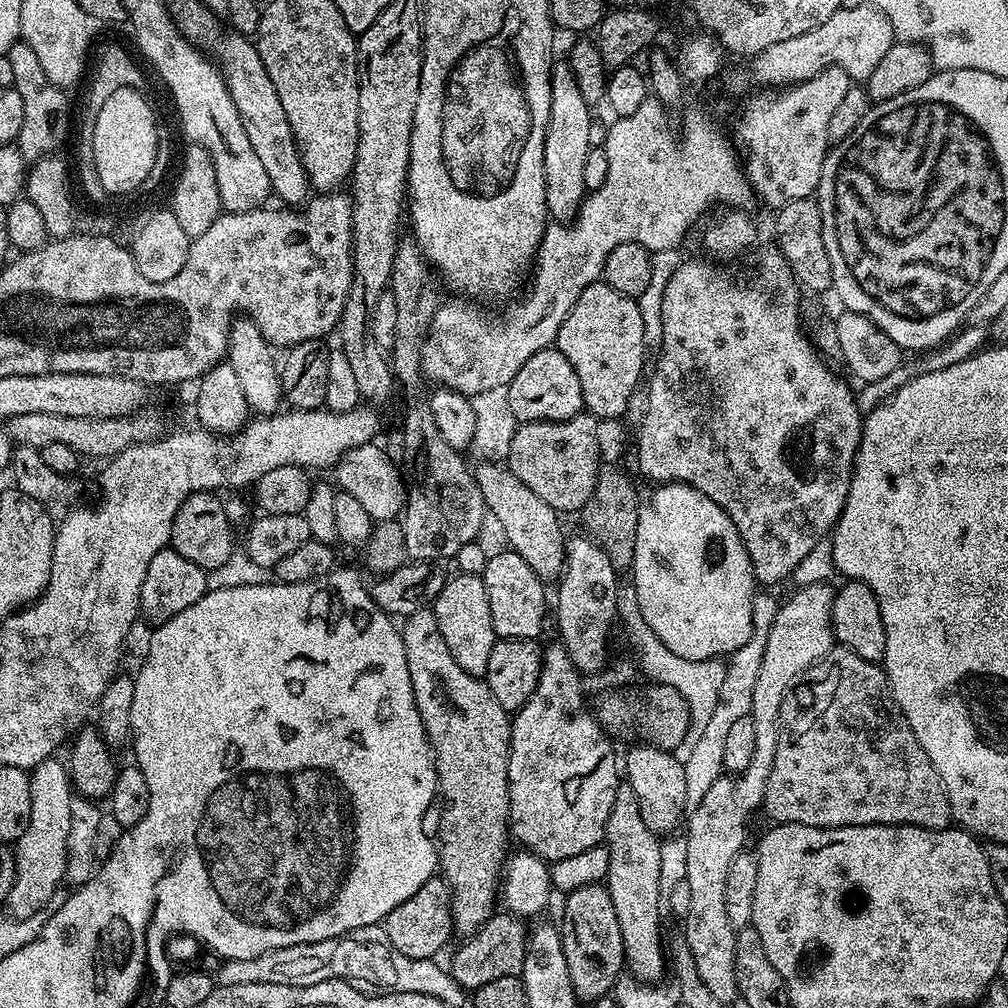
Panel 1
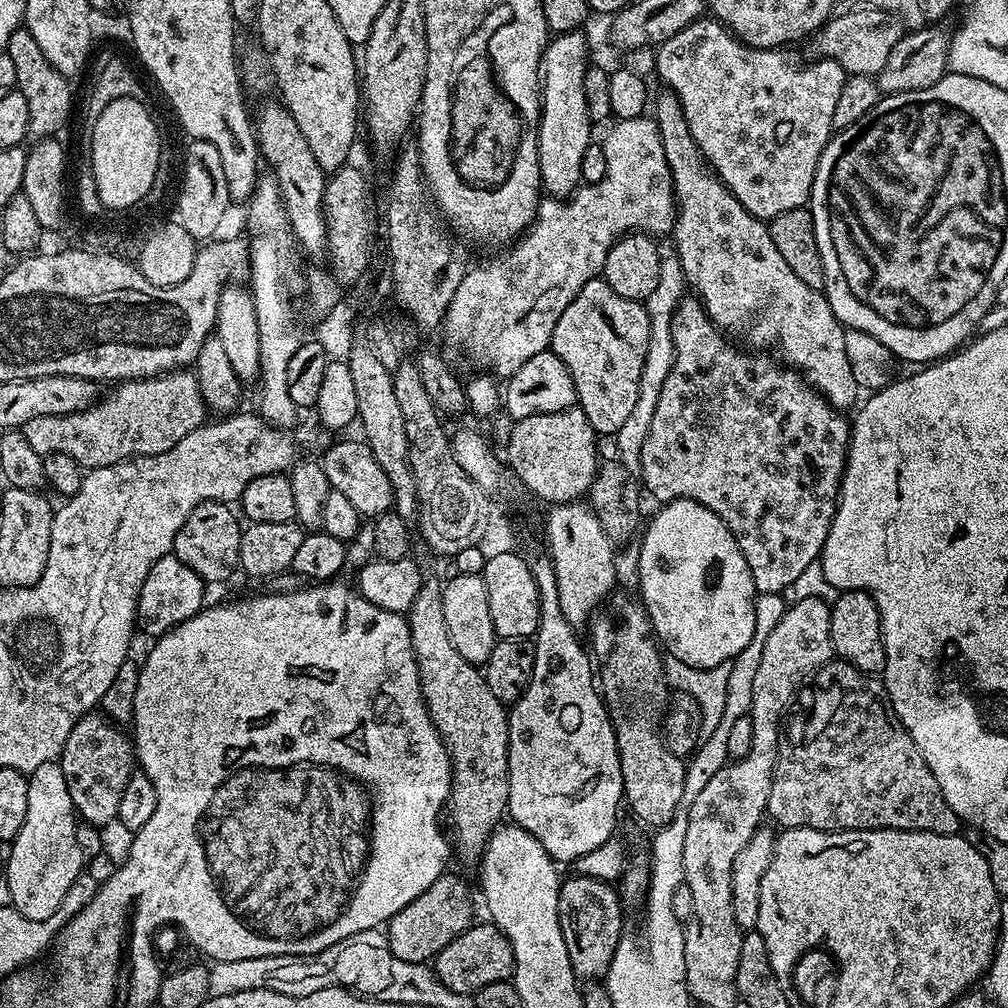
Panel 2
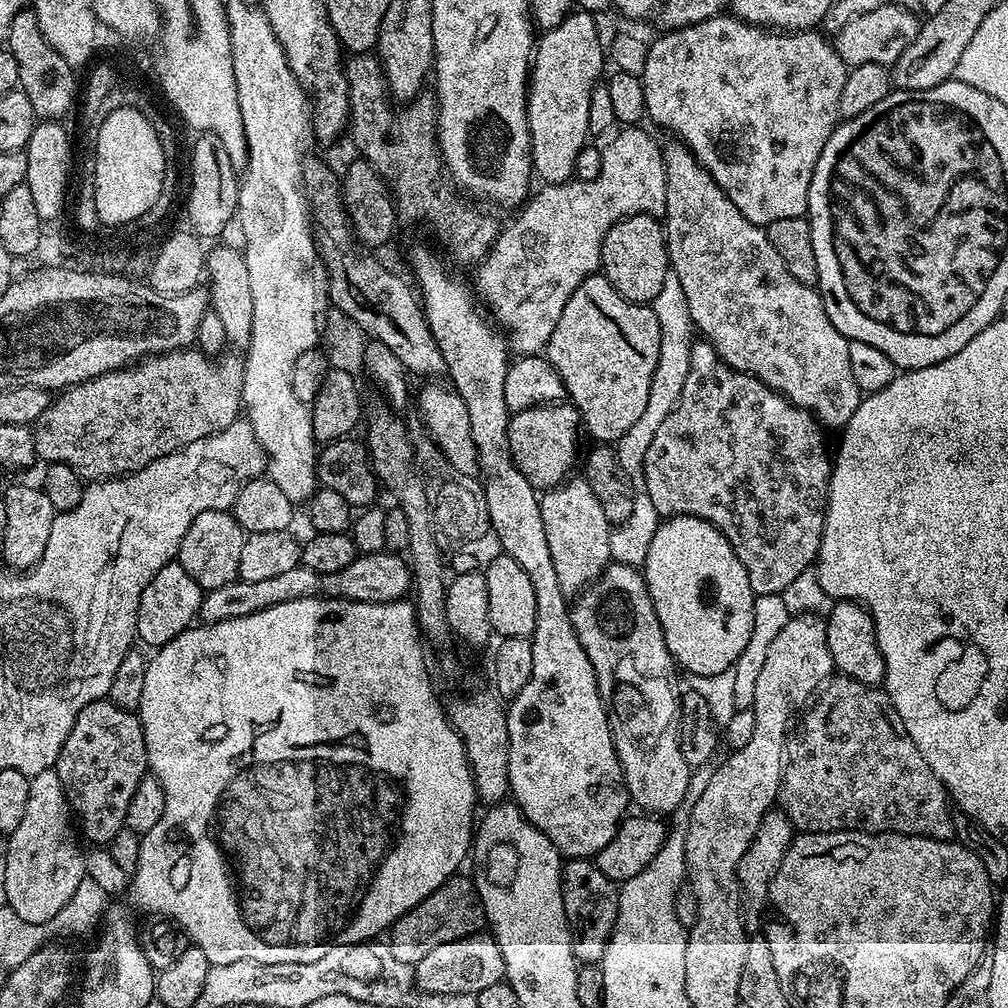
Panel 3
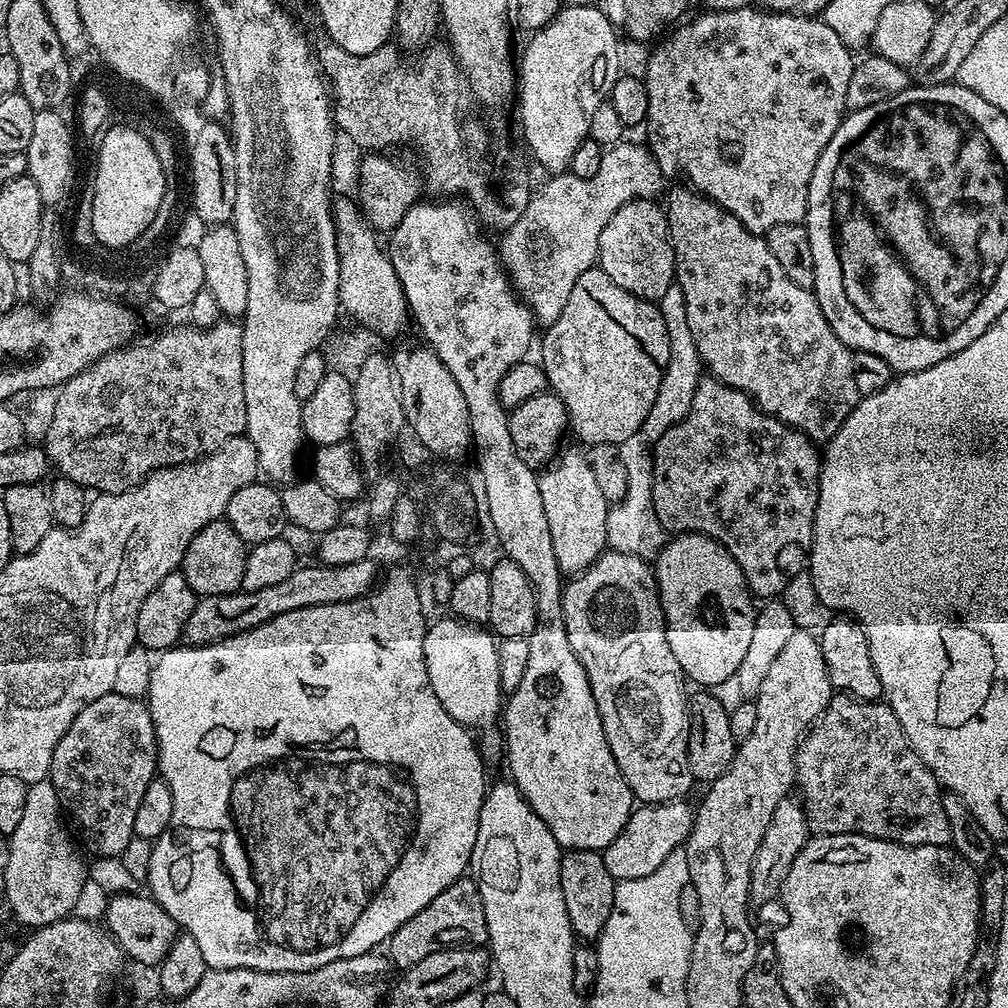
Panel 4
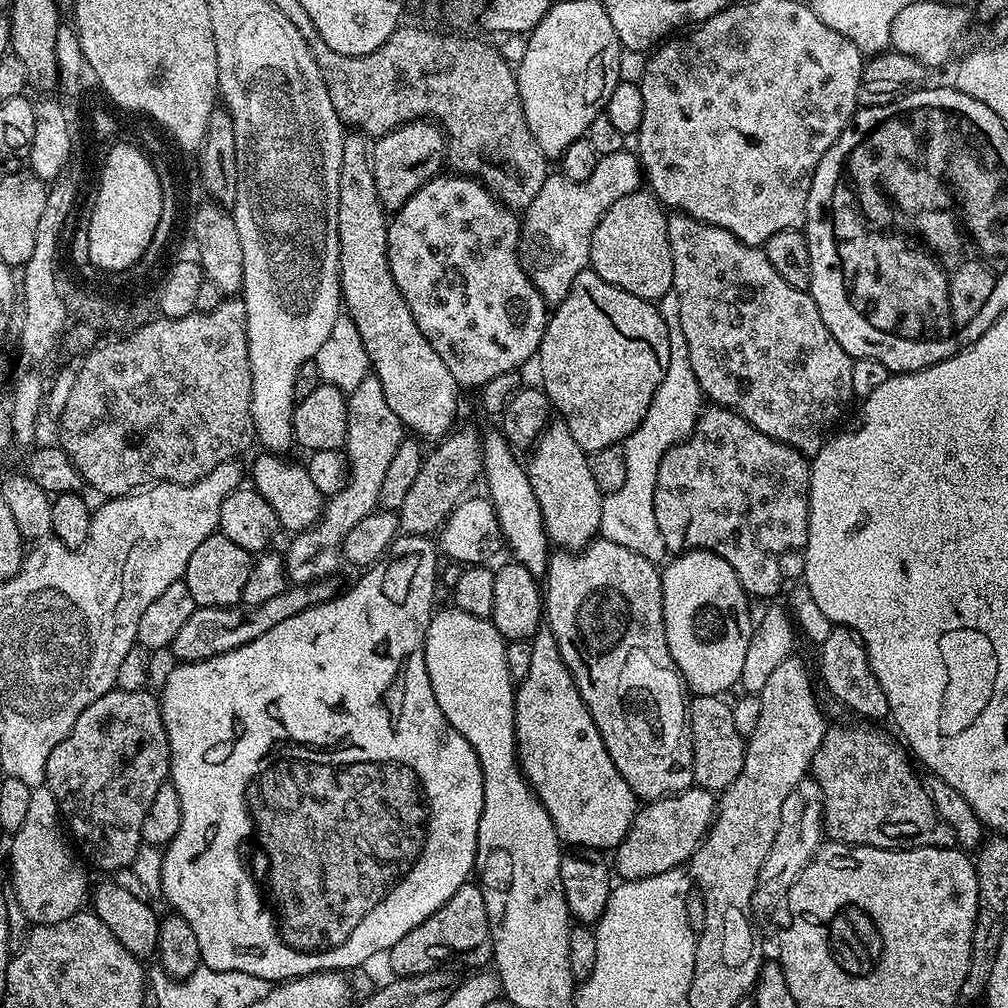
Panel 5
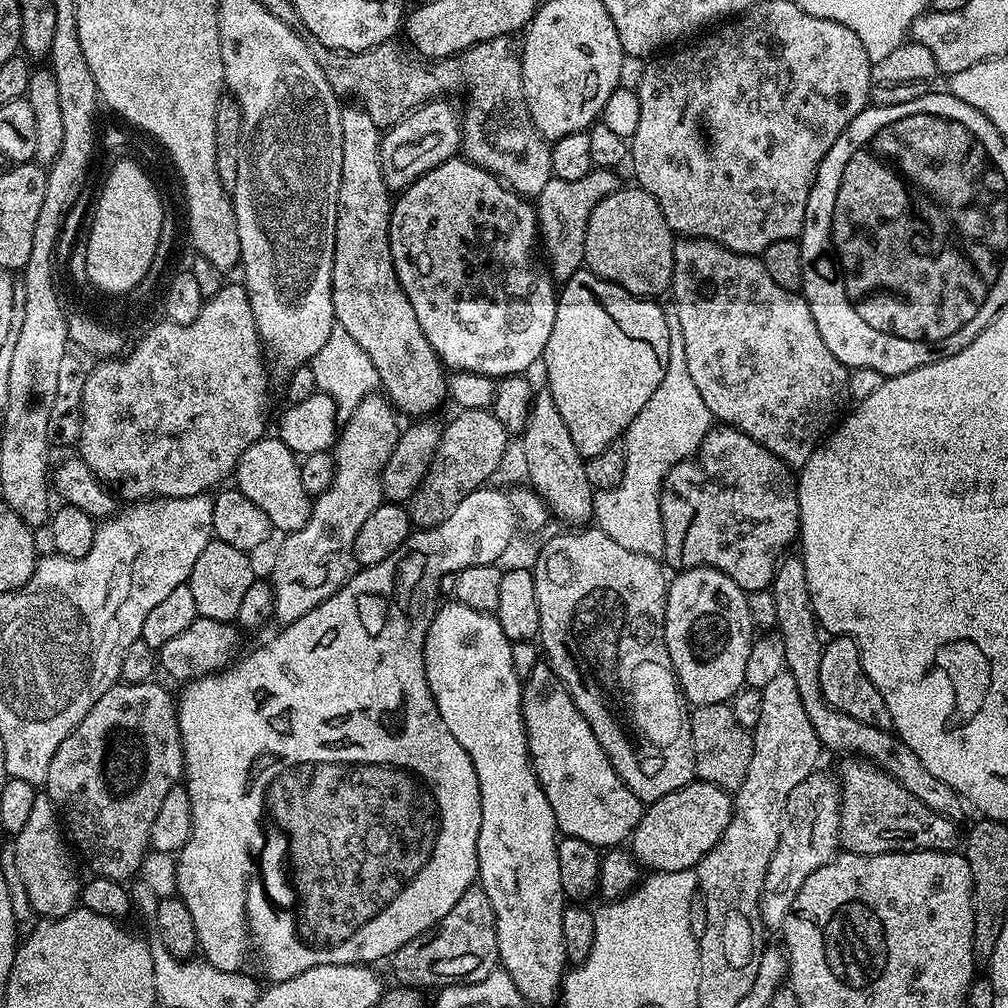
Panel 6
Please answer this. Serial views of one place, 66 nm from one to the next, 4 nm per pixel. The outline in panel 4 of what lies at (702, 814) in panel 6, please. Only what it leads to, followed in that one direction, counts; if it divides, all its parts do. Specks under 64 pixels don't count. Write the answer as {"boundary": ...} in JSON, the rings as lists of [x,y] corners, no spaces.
{"boundary":[[[682,799],[637,807],[622,834],[618,834],[618,838],[614,838],[614,842],[602,850],[604,865],[612,877],[618,882],[646,878],[646,874],[654,874],[654,870],[658,870],[658,866],[662,866],[662,862],[674,854],[674,850],[684,847],[694,819],[693,805],[688,803],[687,799]]]}

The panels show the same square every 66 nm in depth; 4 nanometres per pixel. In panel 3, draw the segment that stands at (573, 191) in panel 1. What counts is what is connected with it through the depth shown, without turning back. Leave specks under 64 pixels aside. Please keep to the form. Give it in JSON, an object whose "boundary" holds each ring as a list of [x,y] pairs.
{"boundary":[[[579,10],[573,11],[561,24],[554,26],[554,30],[543,33],[534,48],[534,59],[530,65],[530,79],[528,81],[528,129],[530,130],[530,142],[532,143],[532,171],[539,179],[541,176],[541,181],[544,184],[566,184],[569,180],[573,179],[578,154],[590,140],[588,130],[588,123],[590,122],[590,98],[592,97],[592,92],[596,89],[598,81],[605,75],[604,60],[606,64],[606,48],[605,45],[604,48],[600,45],[600,32],[596,29],[596,20],[597,17],[593,13],[581,12]]]}

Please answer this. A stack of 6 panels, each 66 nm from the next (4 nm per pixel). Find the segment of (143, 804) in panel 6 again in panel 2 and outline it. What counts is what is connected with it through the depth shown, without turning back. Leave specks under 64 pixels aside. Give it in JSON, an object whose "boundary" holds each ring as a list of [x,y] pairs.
{"boundary":[[[93,710],[80,717],[74,730],[70,730],[70,738],[66,738],[66,746],[60,751],[59,764],[66,778],[67,789],[70,790],[75,814],[85,825],[101,826],[116,819],[122,790],[126,790],[126,782],[134,771],[134,744],[129,733],[127,736],[124,732],[127,731],[123,727],[113,724],[107,716]]]}

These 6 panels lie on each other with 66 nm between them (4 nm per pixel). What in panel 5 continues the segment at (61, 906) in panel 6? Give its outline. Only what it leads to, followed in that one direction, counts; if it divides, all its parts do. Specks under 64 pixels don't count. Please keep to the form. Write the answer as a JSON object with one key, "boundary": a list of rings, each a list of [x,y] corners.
{"boundary":[[[47,785],[32,789],[26,819],[19,830],[13,833],[11,840],[10,883],[28,920],[35,925],[53,924],[81,911],[90,883],[81,859],[65,834],[57,799]]]}

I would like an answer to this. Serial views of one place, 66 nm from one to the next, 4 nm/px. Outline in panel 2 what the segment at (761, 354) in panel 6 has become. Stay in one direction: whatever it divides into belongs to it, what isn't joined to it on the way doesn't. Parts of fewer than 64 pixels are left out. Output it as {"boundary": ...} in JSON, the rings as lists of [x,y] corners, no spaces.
{"boundary":[[[671,88],[661,89],[654,96],[654,119],[676,194],[676,223],[670,236],[676,239],[680,268],[697,292],[693,293],[703,304],[704,313],[729,337],[740,335],[749,349],[771,350],[787,367],[796,369],[832,407],[848,410],[857,403],[858,389],[850,371],[850,358],[846,358],[844,325],[830,310],[823,291],[806,286],[786,266],[774,238],[770,238],[767,223],[750,214],[709,168],[694,142],[694,134],[690,134],[690,126],[686,126],[686,114],[682,114],[678,98]]]}

